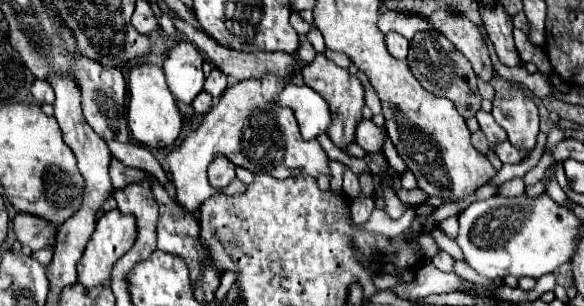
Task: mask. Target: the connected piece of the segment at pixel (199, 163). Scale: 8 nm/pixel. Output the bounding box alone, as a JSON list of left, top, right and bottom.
[169,74,331,212]

